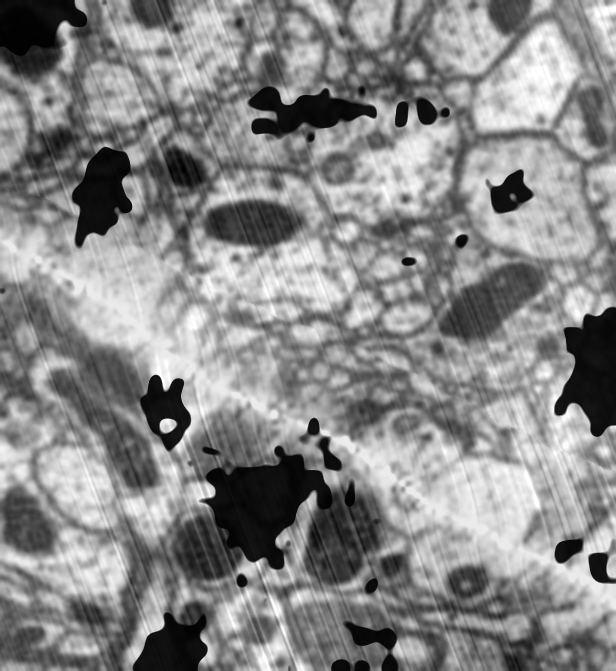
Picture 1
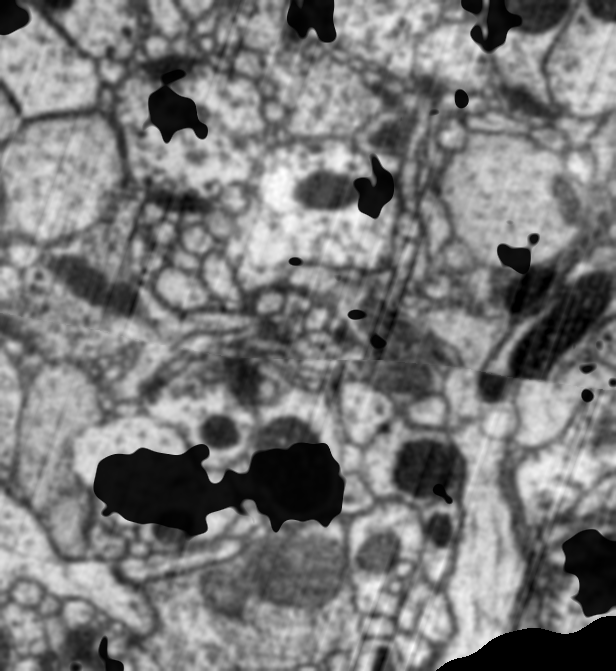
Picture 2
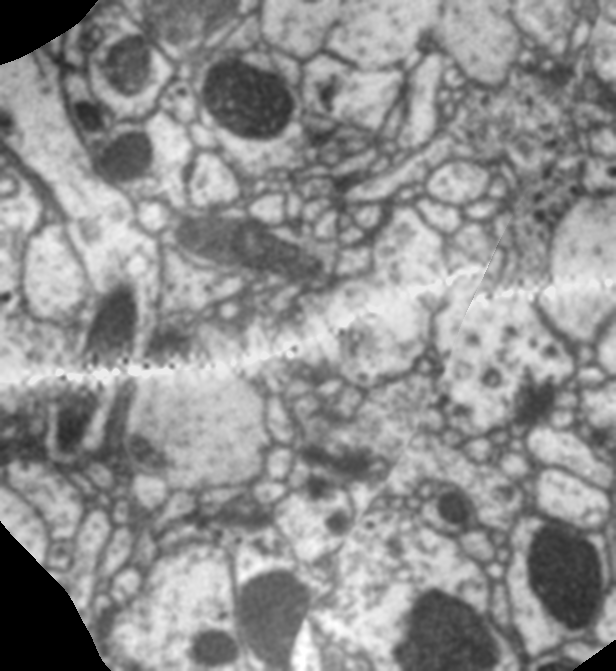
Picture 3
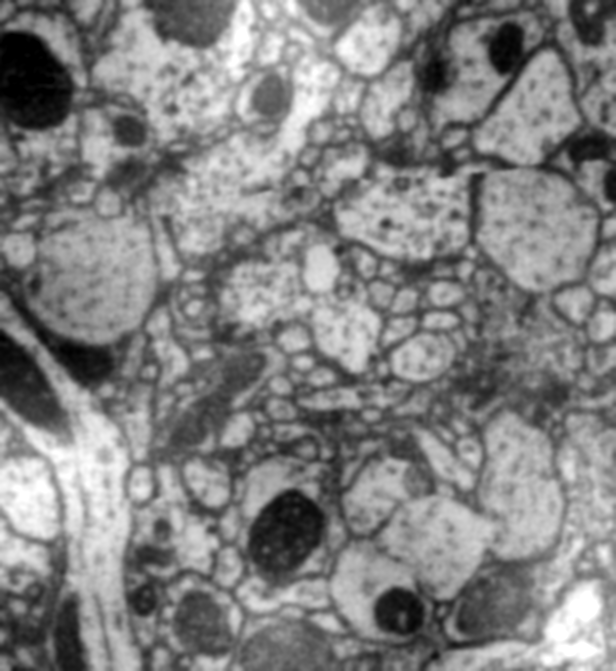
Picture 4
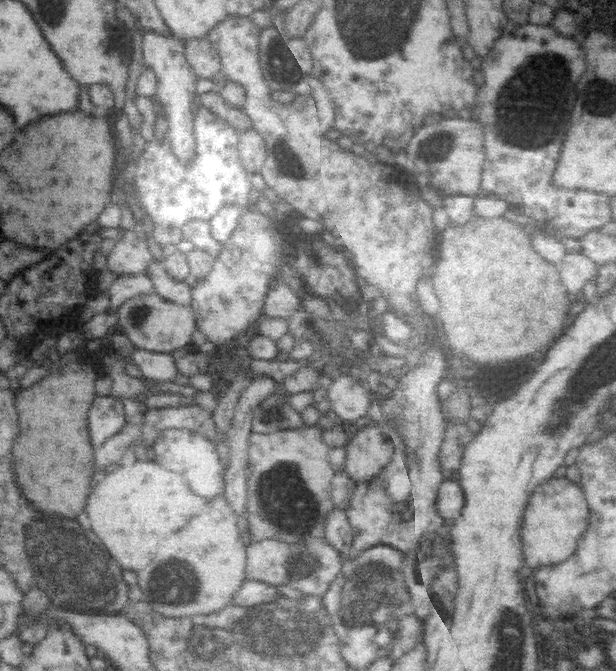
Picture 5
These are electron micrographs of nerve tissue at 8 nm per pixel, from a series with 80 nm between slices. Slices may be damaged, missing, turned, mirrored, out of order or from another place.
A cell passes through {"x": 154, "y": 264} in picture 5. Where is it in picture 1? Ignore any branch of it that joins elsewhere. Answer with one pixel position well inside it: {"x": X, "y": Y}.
{"x": 364, "y": 309}

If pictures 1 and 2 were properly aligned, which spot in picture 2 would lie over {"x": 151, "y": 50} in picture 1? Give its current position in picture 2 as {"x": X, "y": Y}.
{"x": 414, "y": 7}

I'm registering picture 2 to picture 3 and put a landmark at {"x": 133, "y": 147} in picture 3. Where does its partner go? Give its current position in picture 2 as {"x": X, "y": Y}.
{"x": 416, "y": 474}

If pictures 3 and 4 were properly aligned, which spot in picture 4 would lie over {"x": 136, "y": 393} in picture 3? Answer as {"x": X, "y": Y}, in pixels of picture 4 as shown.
{"x": 58, "y": 335}

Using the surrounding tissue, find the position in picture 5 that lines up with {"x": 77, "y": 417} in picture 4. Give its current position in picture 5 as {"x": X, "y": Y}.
{"x": 510, "y": 438}

